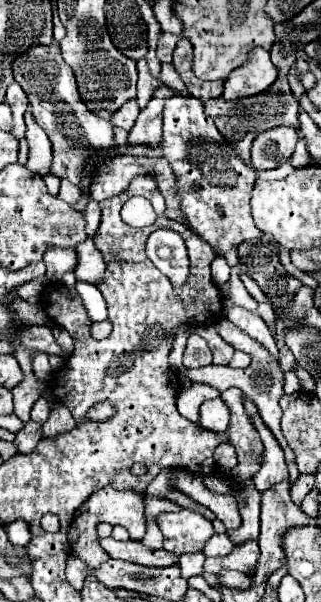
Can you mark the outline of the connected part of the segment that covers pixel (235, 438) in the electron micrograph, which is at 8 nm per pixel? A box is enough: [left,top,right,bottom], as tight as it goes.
[222,387,262,479]

